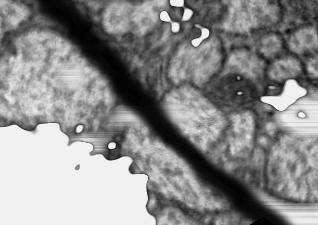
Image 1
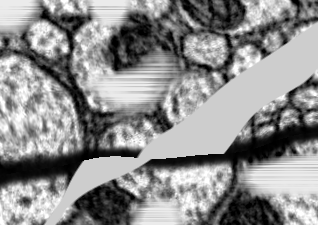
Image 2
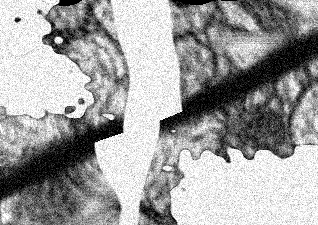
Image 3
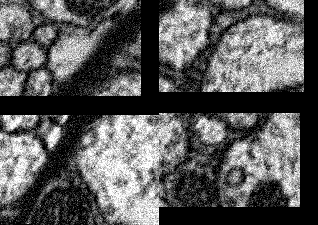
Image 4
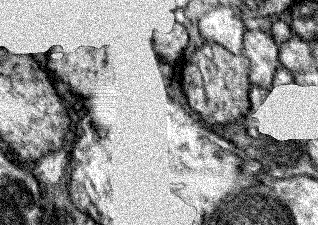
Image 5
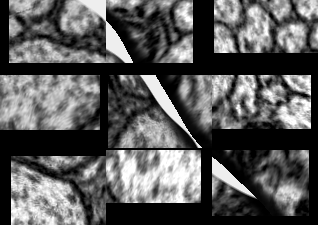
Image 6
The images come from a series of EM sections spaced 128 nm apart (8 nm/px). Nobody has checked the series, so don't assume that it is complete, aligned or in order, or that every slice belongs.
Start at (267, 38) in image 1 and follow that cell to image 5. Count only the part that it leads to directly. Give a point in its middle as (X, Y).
(281, 32)

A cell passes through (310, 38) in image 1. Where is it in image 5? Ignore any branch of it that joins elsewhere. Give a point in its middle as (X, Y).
(309, 21)

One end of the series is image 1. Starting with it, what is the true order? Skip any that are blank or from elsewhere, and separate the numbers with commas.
1, 6, 2, 4, 3, 5

